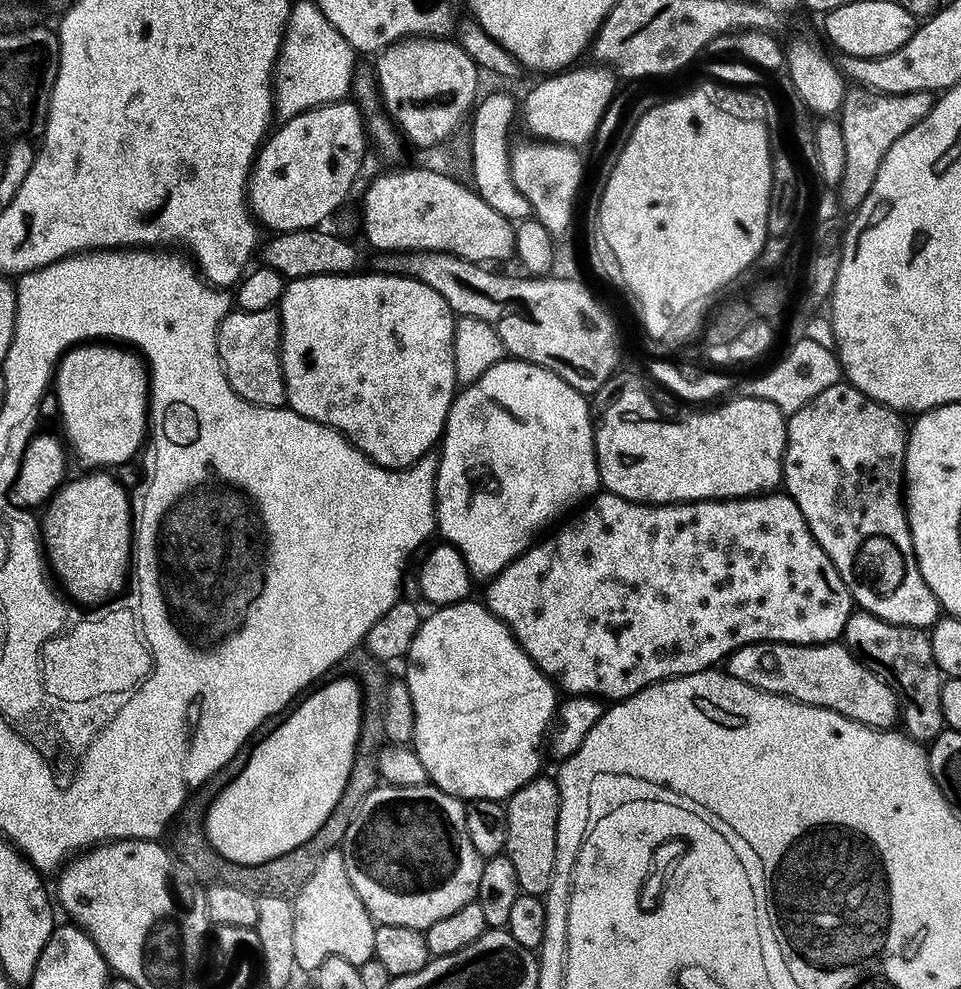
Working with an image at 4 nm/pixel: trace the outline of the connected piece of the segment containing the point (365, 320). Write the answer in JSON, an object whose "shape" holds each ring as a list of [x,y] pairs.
{"shape":[[[360,275],[311,276],[285,283],[284,295],[280,297],[278,305],[278,351],[280,369],[284,375],[286,404],[292,411],[343,434],[358,451],[365,452],[374,463],[397,470],[409,468],[441,443],[448,411],[456,399],[458,385],[454,370],[454,330],[457,317],[450,310],[448,299],[439,287],[431,288],[430,285],[423,284],[420,280],[411,280],[408,276]]]}

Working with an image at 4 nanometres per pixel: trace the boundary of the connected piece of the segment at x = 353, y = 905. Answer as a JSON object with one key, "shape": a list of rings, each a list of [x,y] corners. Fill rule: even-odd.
{"shape":[[[343,851],[328,852],[294,898],[294,958],[297,969],[315,970],[331,956],[364,966],[367,960],[373,959],[375,929],[371,914],[366,906],[362,906],[346,874]]]}

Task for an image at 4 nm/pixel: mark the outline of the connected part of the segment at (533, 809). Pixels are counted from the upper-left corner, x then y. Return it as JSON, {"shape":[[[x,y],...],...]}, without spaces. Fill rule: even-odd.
{"shape":[[[547,774],[528,780],[506,801],[508,836],[504,847],[510,862],[514,862],[514,874],[518,874],[518,886],[526,896],[543,897],[548,891],[552,876],[558,871],[556,827],[560,809],[560,785]]]}

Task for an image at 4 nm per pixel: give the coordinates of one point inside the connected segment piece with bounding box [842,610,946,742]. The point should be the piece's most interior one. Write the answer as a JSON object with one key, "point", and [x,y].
{"point":[902,656]}

